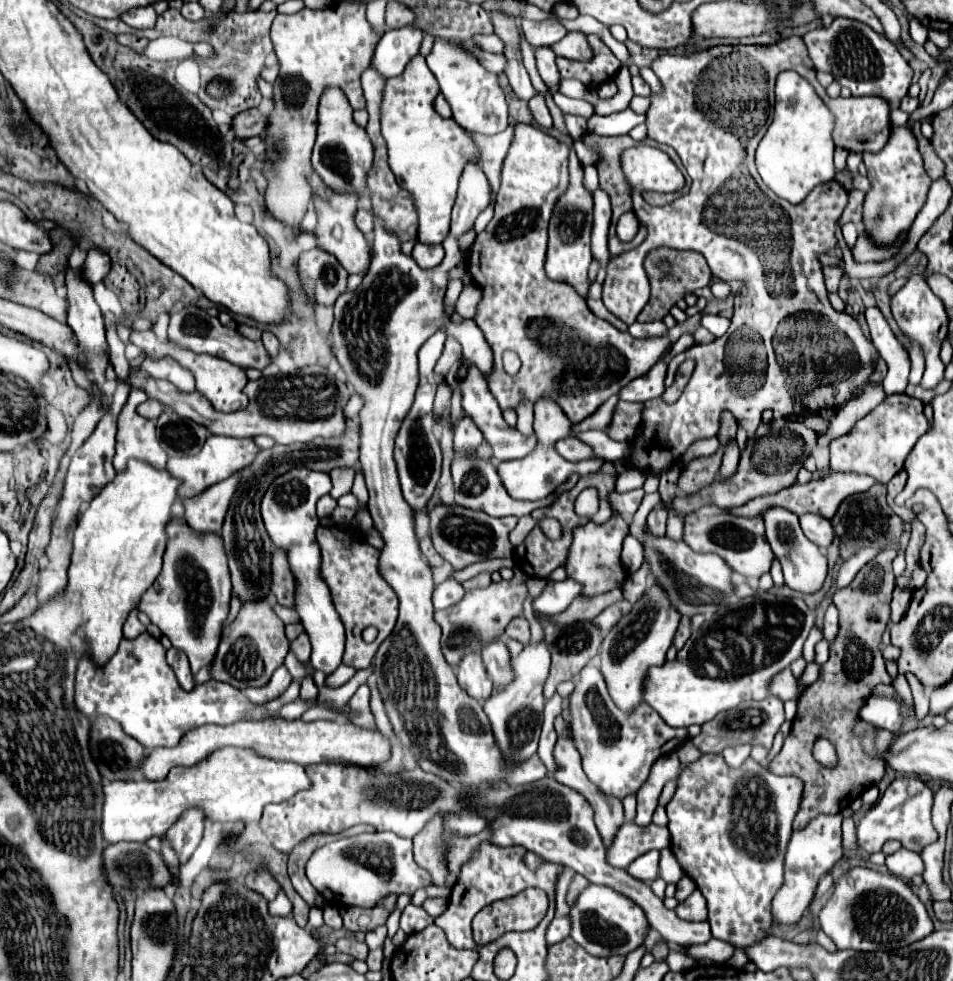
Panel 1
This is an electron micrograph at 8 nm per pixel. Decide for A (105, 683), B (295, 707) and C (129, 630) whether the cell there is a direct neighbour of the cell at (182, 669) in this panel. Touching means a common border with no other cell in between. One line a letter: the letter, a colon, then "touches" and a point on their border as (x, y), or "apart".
A: touches (175, 675)
B: apart
C: apart

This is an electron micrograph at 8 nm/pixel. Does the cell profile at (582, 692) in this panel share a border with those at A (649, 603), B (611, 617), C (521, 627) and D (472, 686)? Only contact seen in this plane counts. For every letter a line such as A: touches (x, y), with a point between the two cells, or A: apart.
A: touches (611, 695)
B: apart
C: apart
D: apart

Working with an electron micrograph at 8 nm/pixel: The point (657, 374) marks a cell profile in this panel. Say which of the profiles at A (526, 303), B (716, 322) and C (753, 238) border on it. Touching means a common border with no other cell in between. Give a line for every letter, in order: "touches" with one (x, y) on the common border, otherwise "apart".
A: touches (637, 377)
B: apart
C: touches (652, 398)

